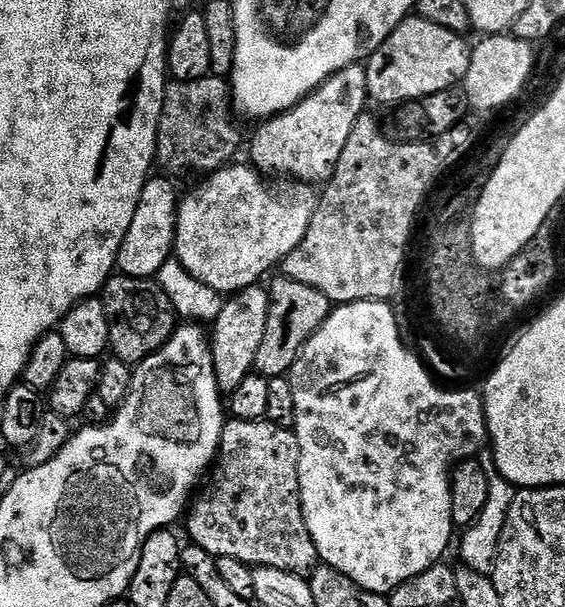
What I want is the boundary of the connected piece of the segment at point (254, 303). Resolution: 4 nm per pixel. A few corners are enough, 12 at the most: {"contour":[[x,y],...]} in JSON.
{"contour":[[245,287],[212,322],[218,387],[255,370],[270,293]]}

